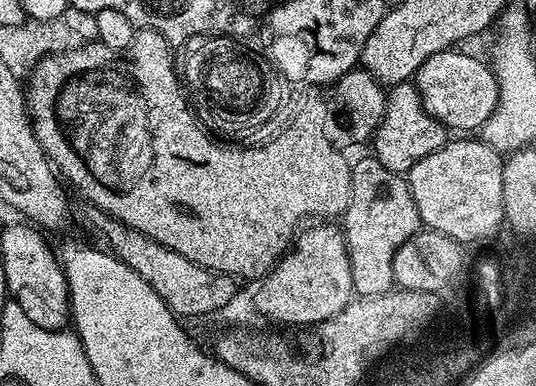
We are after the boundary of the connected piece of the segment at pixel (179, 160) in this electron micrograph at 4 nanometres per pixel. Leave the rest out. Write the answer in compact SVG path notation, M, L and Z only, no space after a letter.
M141 29L137 32L136 38L130 43L128 49L111 49L95 40L81 43L76 48L67 49L61 53L49 53L32 68L31 73L26 78L26 104L28 116L32 118L34 135L40 146L44 148L45 157L58 170L59 176L69 186L72 184L84 196L81 198L87 204L97 205L103 213L118 218L122 223L142 231L142 235L178 251L178 255L186 255L186 259L190 259L207 269L212 269L215 273L224 273L228 277L237 279L243 279L243 277L263 278L271 273L277 261L288 252L293 244L294 234L297 232L296 224L303 217L308 217L313 213L316 219L336 219L348 209L352 165L335 149L337 146L326 127L326 119L330 116L329 106L327 104L307 105L300 112L300 117L296 117L296 125L292 125L292 129L281 128L279 132L269 136L263 143L251 145L238 151L230 149L218 151L216 145L208 142L208 137L200 134L200 129L193 127L192 116L189 116L188 112L185 111L182 98L176 97L176 89L168 89L168 65L160 65L160 63L168 61L168 52L167 48L160 49L160 36L153 29Z

